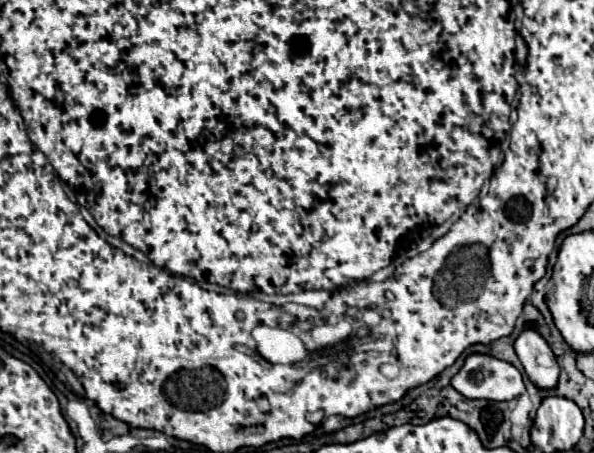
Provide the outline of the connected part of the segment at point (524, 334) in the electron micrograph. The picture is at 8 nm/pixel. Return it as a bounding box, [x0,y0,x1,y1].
[515,323,559,389]

